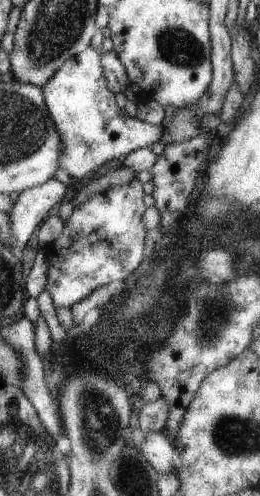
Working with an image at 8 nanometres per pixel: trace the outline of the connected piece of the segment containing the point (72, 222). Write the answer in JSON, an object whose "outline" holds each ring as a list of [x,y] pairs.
{"outline":[[[136,178],[128,185],[111,187],[73,209],[59,237],[61,240],[73,240],[71,246],[57,248],[53,254],[49,254],[46,290],[51,292],[57,309],[71,308],[85,300],[97,287],[112,280],[124,280],[144,258],[146,228],[143,214],[147,207],[143,202],[143,186]]]}

